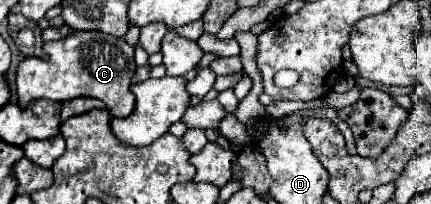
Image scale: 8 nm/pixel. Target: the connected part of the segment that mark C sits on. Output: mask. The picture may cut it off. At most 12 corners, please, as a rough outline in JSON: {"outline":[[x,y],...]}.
{"outline":[[102,32],[24,58],[18,104],[100,98],[132,114],[134,48]]}

